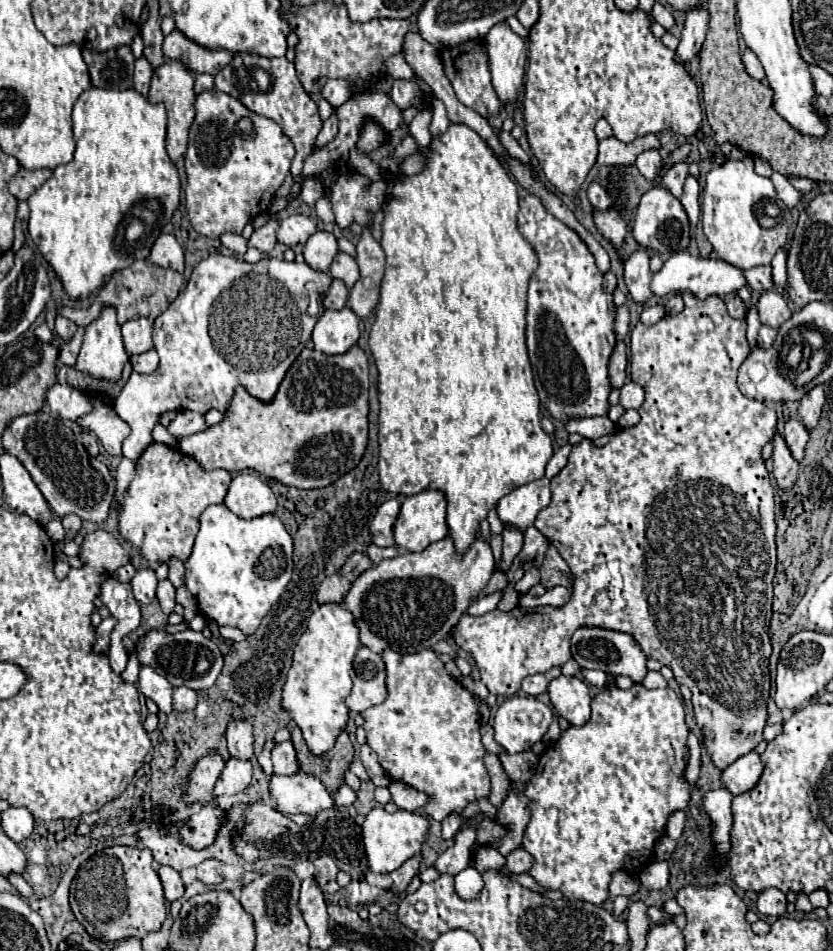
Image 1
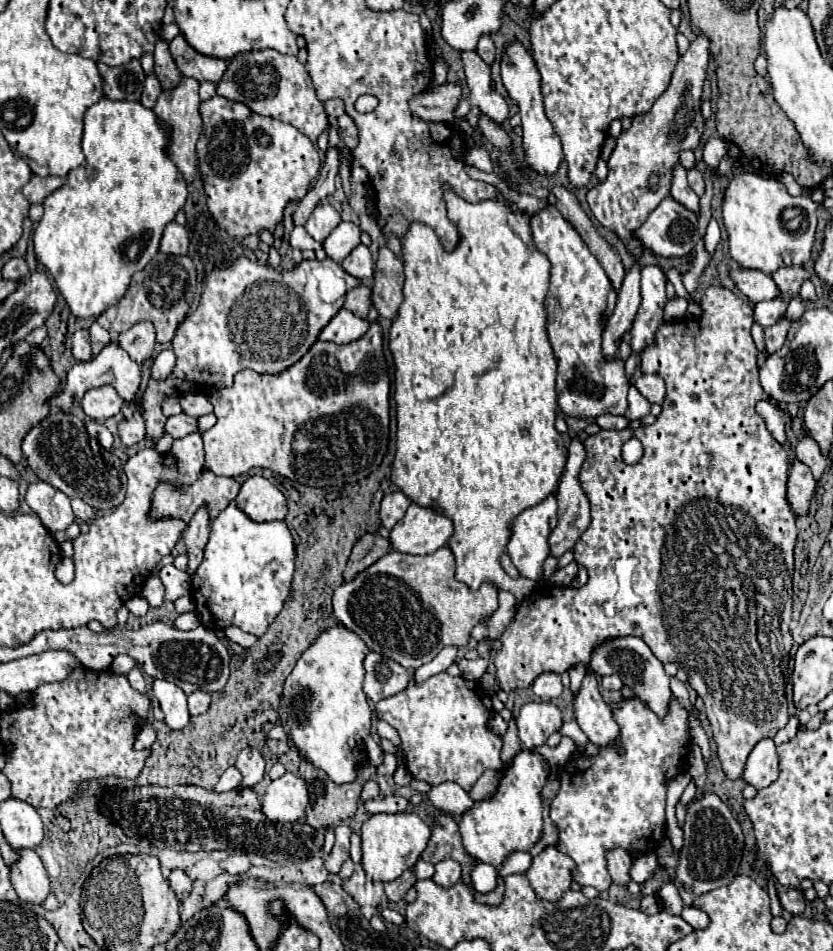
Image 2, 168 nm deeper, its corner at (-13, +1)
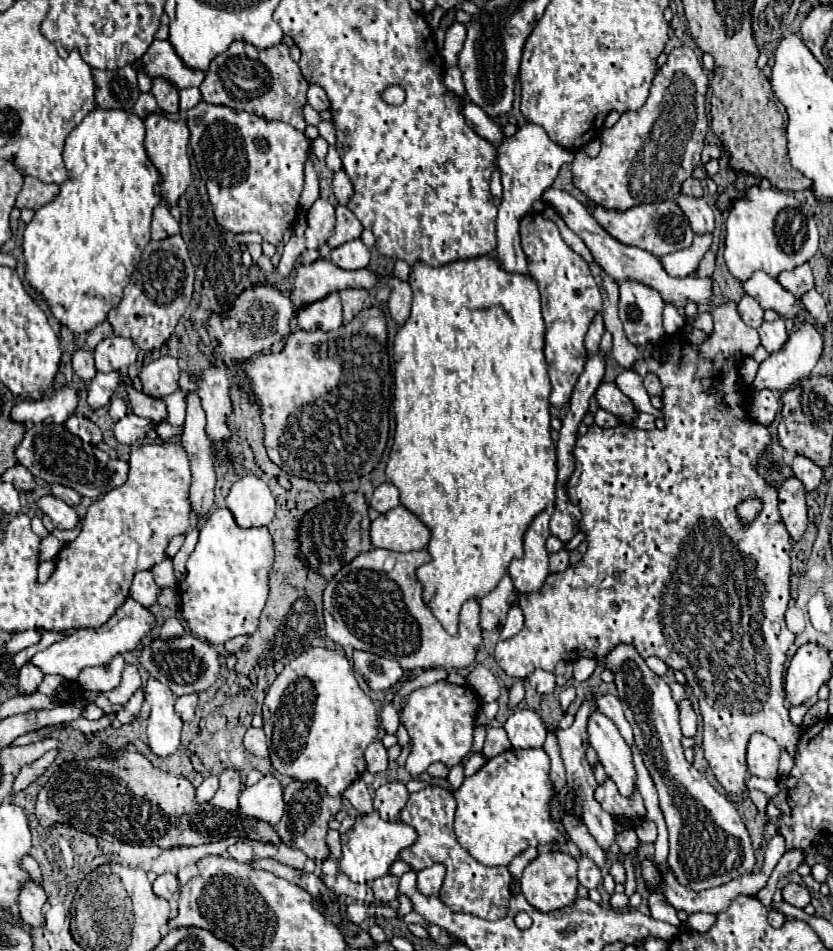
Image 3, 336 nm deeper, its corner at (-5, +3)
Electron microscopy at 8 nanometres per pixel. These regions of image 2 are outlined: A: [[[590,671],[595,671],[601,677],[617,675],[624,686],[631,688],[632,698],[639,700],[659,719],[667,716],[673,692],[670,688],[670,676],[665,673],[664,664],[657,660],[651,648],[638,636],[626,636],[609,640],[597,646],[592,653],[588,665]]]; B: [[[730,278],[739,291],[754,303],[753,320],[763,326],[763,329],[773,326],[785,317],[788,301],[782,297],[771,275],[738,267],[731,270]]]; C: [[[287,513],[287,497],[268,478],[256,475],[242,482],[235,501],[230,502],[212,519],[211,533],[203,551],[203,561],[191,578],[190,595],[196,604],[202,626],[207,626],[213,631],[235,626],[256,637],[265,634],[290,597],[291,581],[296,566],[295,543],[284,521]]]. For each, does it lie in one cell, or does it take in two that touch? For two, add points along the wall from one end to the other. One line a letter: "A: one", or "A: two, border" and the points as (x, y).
A: one
B: two, border (781, 297), (761, 300), (754, 304)
C: two, border (235, 500), (236, 505), (254, 521), (283, 520)

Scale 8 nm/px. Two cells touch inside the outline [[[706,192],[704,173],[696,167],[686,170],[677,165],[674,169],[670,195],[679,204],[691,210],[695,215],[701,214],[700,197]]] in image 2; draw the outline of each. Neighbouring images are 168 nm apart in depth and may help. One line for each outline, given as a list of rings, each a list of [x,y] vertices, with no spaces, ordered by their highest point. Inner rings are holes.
[[[677,165],[674,169],[670,195],[695,215],[701,214],[700,196],[697,196],[688,184],[687,170],[683,166]]]
[[[696,167],[687,171],[688,184],[691,189],[694,190],[697,196],[702,197],[706,192],[706,181],[704,179],[704,173],[701,173]]]

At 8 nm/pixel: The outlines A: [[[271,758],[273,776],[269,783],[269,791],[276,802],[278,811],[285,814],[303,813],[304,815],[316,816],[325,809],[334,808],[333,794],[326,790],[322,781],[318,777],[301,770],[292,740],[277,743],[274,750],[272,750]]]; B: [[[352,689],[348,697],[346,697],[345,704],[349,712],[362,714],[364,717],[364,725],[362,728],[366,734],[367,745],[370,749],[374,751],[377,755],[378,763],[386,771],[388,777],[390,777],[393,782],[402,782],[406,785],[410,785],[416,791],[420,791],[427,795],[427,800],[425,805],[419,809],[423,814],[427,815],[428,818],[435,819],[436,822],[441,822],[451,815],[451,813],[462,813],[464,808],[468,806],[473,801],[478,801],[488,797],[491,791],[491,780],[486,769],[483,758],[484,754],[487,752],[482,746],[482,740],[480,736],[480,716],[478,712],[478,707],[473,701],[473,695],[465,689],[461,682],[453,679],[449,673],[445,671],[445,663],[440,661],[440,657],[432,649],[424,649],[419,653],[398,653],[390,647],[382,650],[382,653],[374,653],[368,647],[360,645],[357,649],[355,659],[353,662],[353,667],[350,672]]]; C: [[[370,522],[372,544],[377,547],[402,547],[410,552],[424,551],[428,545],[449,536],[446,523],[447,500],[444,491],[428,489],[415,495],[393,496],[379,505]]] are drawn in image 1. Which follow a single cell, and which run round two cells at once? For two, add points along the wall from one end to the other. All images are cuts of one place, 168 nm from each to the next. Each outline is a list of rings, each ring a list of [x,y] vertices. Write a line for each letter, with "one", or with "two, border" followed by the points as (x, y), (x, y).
A: two, border (300, 771), (290, 776), (273, 774)
B: two, border (381, 654), (385, 673), (386, 696), (380, 704), (369, 706), (361, 713)
C: two, border (401, 499), (399, 513), (393, 525), (393, 540), (397, 546)

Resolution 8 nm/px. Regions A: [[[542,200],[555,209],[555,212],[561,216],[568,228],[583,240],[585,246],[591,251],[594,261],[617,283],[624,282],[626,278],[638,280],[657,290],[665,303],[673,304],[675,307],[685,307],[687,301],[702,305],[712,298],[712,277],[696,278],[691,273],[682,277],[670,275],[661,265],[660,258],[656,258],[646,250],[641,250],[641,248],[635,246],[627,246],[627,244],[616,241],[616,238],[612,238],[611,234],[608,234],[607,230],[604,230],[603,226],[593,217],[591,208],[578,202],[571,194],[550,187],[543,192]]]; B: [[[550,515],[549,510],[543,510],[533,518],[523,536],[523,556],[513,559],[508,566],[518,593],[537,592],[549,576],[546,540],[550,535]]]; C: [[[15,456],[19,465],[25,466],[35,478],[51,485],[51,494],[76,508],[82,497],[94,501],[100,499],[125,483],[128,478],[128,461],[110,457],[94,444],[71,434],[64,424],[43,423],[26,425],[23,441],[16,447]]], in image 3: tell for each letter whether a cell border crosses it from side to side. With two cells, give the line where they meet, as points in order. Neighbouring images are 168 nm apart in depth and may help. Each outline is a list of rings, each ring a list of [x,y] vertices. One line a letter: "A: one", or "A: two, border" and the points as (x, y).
A: one
B: one
C: two, border (51, 485), (59, 483), (69, 486), (82, 496)

